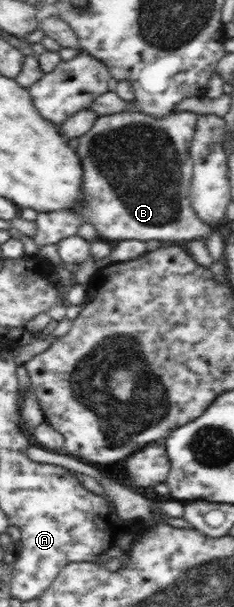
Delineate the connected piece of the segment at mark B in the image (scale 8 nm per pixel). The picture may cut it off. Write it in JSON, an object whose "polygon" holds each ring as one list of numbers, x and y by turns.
{"polygon":[[125,111,99,116,89,132,77,141,77,154,84,169,85,201,77,213,59,210,39,214,35,221,34,243,39,247,56,245,67,237,77,235,77,227,83,220,91,220,103,241,157,240,183,245,194,240,206,240,213,227,203,223,189,200,189,185,194,162,190,159,190,143,194,139,198,115,177,112,167,118,153,118,139,111]]}

